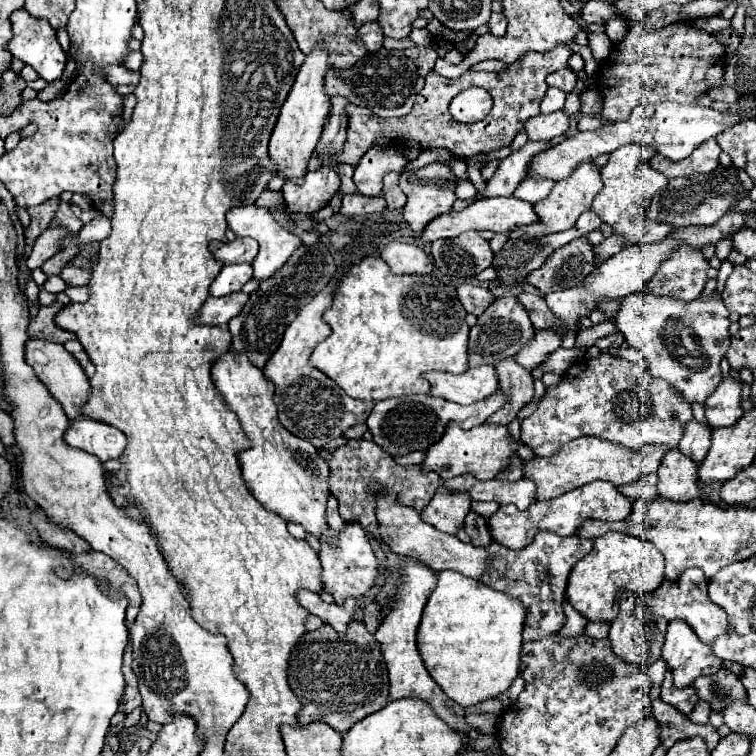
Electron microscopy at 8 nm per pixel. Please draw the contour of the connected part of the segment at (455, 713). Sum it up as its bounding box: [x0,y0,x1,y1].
[375,559,477,737]

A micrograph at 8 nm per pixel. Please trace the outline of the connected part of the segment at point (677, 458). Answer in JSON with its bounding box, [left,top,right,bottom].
[657,449,705,501]

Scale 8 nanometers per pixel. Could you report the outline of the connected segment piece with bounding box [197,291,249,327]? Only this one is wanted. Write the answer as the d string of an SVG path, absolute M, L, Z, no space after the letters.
M243 291L229 295L229 297L223 297L223 299L209 297L199 311L201 317L197 317L197 319L201 325L217 325L217 327L227 325L233 317L237 317L241 313L247 299L249 299L249 295Z

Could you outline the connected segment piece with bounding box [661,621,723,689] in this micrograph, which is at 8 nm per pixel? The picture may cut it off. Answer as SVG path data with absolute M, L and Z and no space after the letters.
M669 623L661 659L673 673L675 687L691 687L691 683L701 675L713 675L721 669L723 661L713 655L711 647L703 647L695 639L695 631L685 623Z

